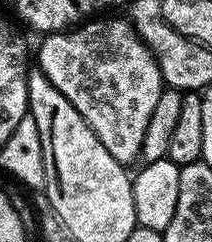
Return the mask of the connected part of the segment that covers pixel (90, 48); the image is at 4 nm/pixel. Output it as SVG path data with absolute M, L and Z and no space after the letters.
M111 16L46 35L39 46L37 66L49 76L49 84L81 112L97 140L109 148L109 156L130 164L139 158L141 140L145 140L149 119L153 108L157 108L157 100L161 100L165 83L155 55L130 21L126 17L107 17Z

